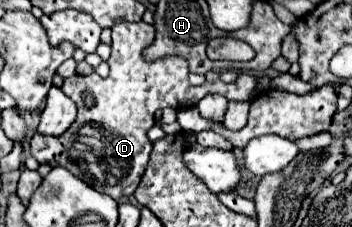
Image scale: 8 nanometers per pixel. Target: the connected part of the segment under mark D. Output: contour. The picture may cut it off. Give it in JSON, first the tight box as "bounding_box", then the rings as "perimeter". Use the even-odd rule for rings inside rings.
{"bounding_box":[30,20,258,200],"perimeter":[[[142,20],[140,22],[118,22],[116,26],[112,26],[112,70],[110,70],[110,74],[106,78],[100,78],[98,74],[90,74],[90,76],[74,74],[64,80],[62,90],[66,96],[74,98],[74,102],[78,106],[78,118],[66,130],[66,134],[46,136],[46,134],[36,132],[32,136],[30,152],[40,164],[48,164],[52,168],[62,166],[62,168],[70,170],[76,178],[84,180],[88,186],[112,196],[114,200],[120,200],[122,196],[132,196],[140,184],[140,178],[146,170],[146,164],[148,164],[148,158],[152,152],[152,142],[148,140],[146,132],[156,124],[154,114],[158,110],[176,106],[176,104],[184,104],[184,108],[190,108],[190,106],[196,106],[198,100],[204,98],[206,94],[222,94],[228,100],[248,100],[248,94],[258,84],[258,80],[254,76],[238,74],[236,82],[232,82],[232,84],[206,82],[204,86],[192,86],[188,82],[188,62],[184,62],[184,58],[168,56],[168,58],[160,58],[156,62],[146,62],[142,58],[142,50],[152,44],[152,38],[154,38],[154,26],[150,26]],[[74,134],[100,134],[100,136],[82,140],[80,136],[74,136]]]}

